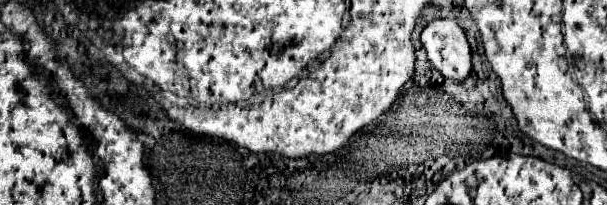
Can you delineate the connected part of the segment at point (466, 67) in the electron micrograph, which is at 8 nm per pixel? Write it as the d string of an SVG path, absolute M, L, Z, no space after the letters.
M435 18L425 24L421 32L421 44L427 50L429 62L445 76L451 80L465 80L471 72L471 48L467 42L467 36L463 28L451 20L451 18Z

